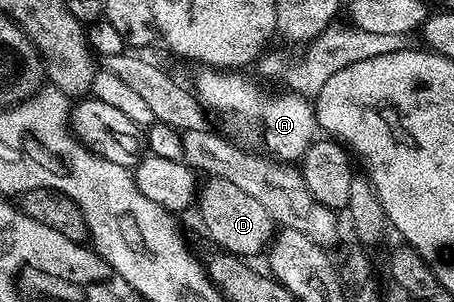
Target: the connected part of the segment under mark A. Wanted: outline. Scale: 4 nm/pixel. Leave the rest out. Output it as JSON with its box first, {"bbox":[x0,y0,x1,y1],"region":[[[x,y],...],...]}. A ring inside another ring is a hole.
{"bbox":[192,65,319,160],"region":[[[202,65],[197,70],[194,75],[194,87],[192,86],[193,94],[211,116],[219,115],[226,122],[227,129],[231,131],[229,134],[239,144],[247,143],[242,145],[254,149],[257,143],[262,143],[263,149],[267,151],[265,154],[275,160],[301,160],[319,130],[318,118],[314,116],[314,104],[309,98],[300,94],[283,93],[284,95],[273,99],[261,87],[263,84],[257,78],[245,79],[243,72],[238,69],[219,69]]]}

